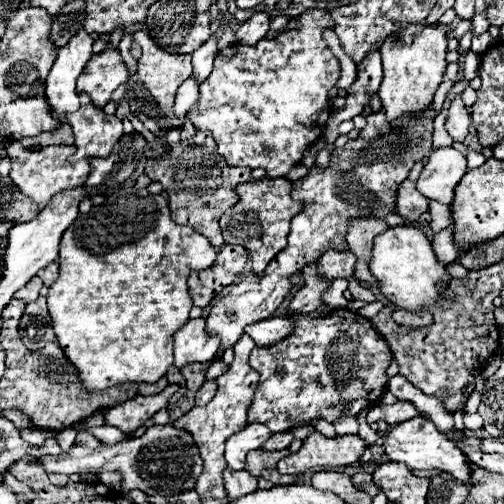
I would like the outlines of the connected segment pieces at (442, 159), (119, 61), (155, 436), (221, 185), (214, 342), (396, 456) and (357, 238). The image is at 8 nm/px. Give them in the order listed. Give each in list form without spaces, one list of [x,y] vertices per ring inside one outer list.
[[[454,147],[432,149],[428,163],[418,177],[418,191],[428,199],[450,205],[454,187],[460,183],[466,171],[466,157]]]
[[[108,45],[102,53],[92,55],[78,79],[78,91],[90,95],[96,107],[104,107],[110,95],[128,79],[128,65],[124,63],[120,51]]]
[[[170,423],[148,427],[142,437],[124,439],[116,445],[100,445],[98,449],[72,445],[70,451],[60,455],[42,455],[36,459],[36,463],[44,467],[46,473],[66,473],[66,475],[72,473],[100,475],[106,471],[118,471],[122,475],[120,483],[122,491],[140,489],[146,495],[164,495],[164,497],[194,489],[196,479],[202,473],[202,459],[192,435]]]
[[[182,141],[180,145],[174,145],[172,155],[162,155],[162,161],[158,167],[146,167],[146,175],[152,181],[162,183],[164,191],[170,197],[170,213],[172,221],[178,225],[190,225],[194,231],[202,233],[216,249],[224,245],[222,231],[218,225],[220,215],[232,207],[238,201],[236,185],[250,181],[250,169],[238,169],[224,161],[222,155],[218,155],[214,143],[212,145],[200,145]]]
[[[188,319],[180,331],[174,335],[174,365],[182,369],[186,363],[206,363],[212,361],[220,347],[216,335],[208,335],[206,319]]]
[[[424,415],[412,417],[404,423],[396,423],[396,427],[390,427],[384,437],[382,449],[390,461],[404,463],[410,469],[440,469],[462,483],[470,483],[470,467],[466,455],[446,435],[440,435],[440,431],[436,431],[436,425]]]
[[[352,219],[348,223],[348,233],[346,233],[346,241],[350,251],[358,257],[356,261],[356,269],[354,269],[354,277],[360,283],[368,283],[370,287],[380,287],[376,283],[376,279],[370,275],[370,255],[372,255],[372,247],[374,247],[374,237],[384,233],[388,229],[386,221],[380,219]]]

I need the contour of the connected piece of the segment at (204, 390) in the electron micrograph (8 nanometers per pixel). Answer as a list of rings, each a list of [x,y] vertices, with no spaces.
[[[214,381],[204,383],[204,385],[198,389],[198,393],[196,393],[194,405],[206,405],[206,403],[210,403],[212,397],[214,397],[214,391],[216,391],[216,383],[214,383]]]

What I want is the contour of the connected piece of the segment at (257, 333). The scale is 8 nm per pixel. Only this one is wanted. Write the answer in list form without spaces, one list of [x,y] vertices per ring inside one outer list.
[[[272,317],[248,325],[246,333],[254,339],[254,343],[258,343],[258,347],[268,347],[282,341],[290,333],[290,329],[292,321],[288,321],[286,317]]]

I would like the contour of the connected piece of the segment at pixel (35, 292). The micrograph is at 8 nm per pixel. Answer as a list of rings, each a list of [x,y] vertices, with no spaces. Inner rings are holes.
[[[32,277],[26,287],[22,287],[20,291],[16,291],[14,297],[20,299],[20,301],[24,301],[24,303],[30,303],[30,301],[36,301],[38,299],[40,289],[42,289],[42,279],[40,277]]]

